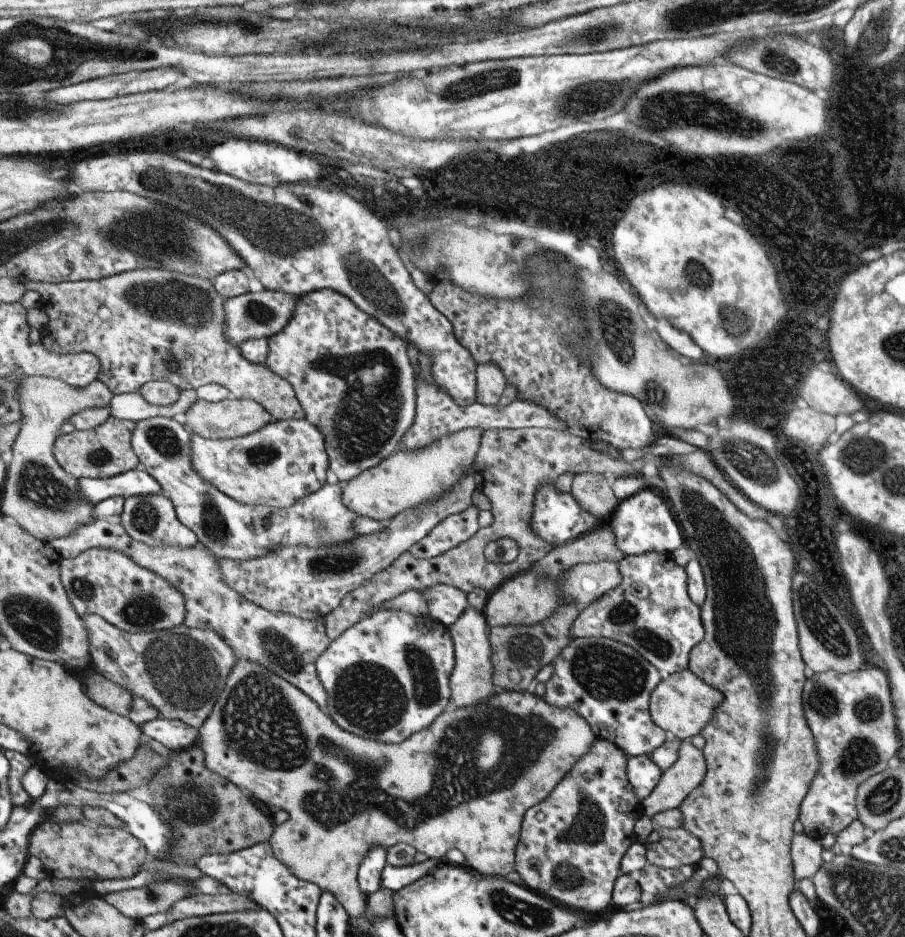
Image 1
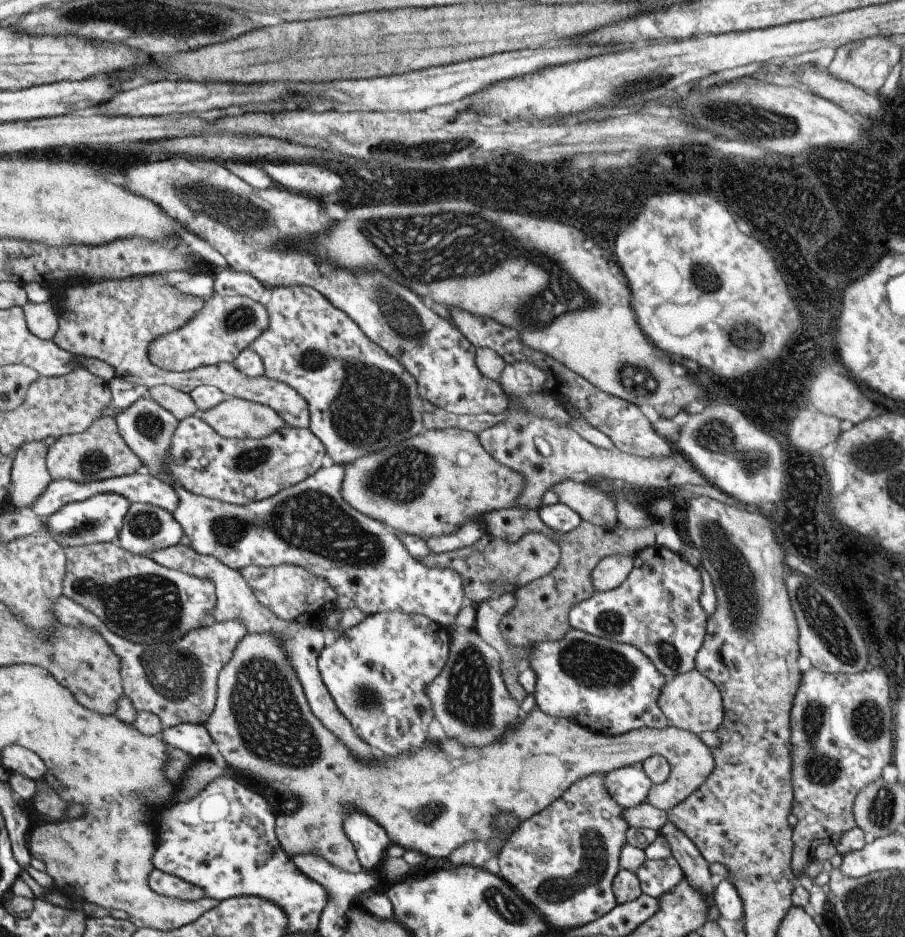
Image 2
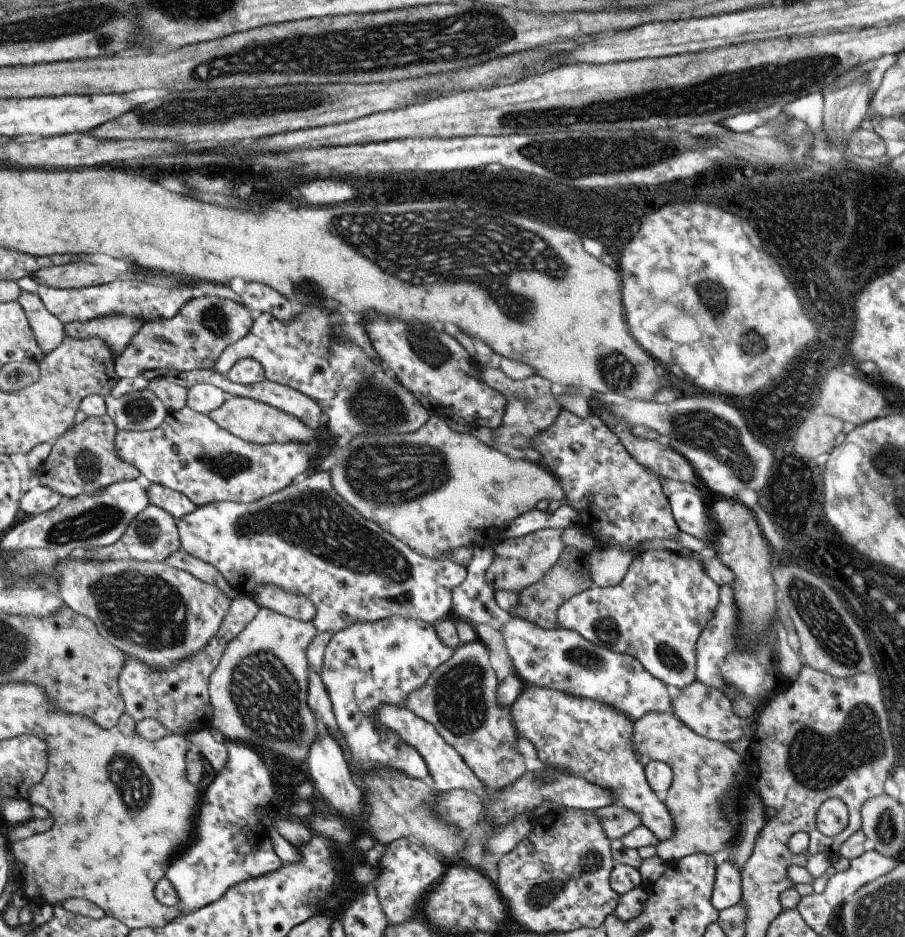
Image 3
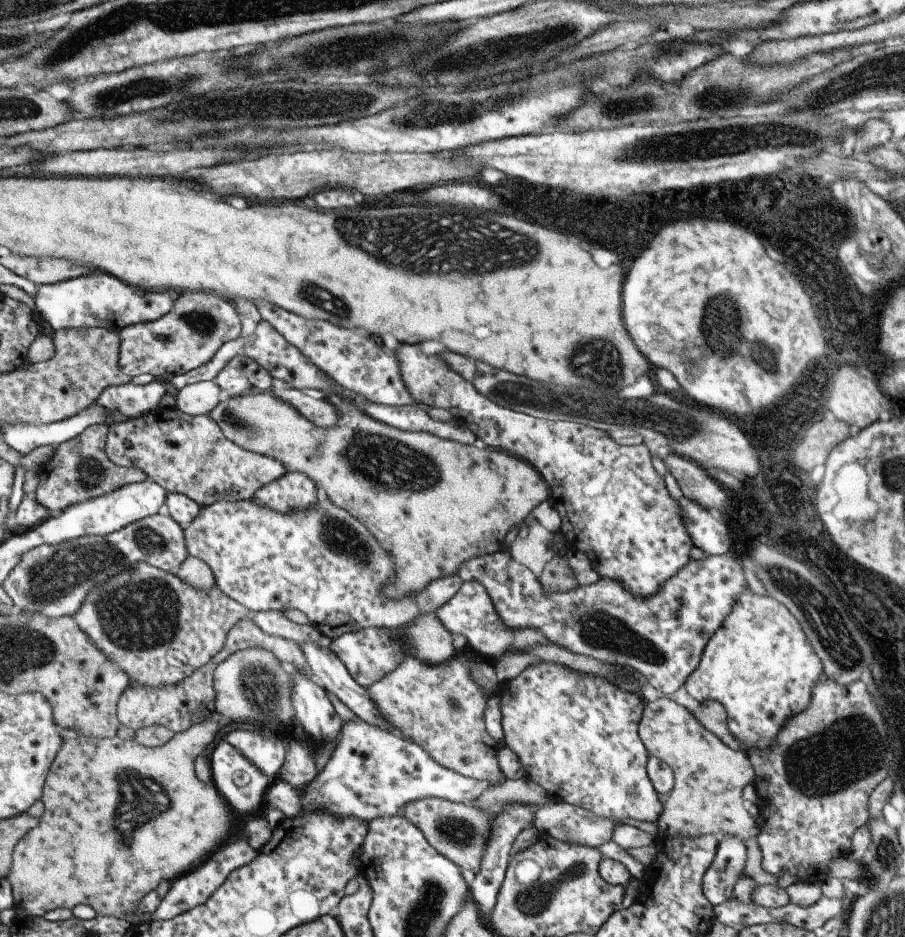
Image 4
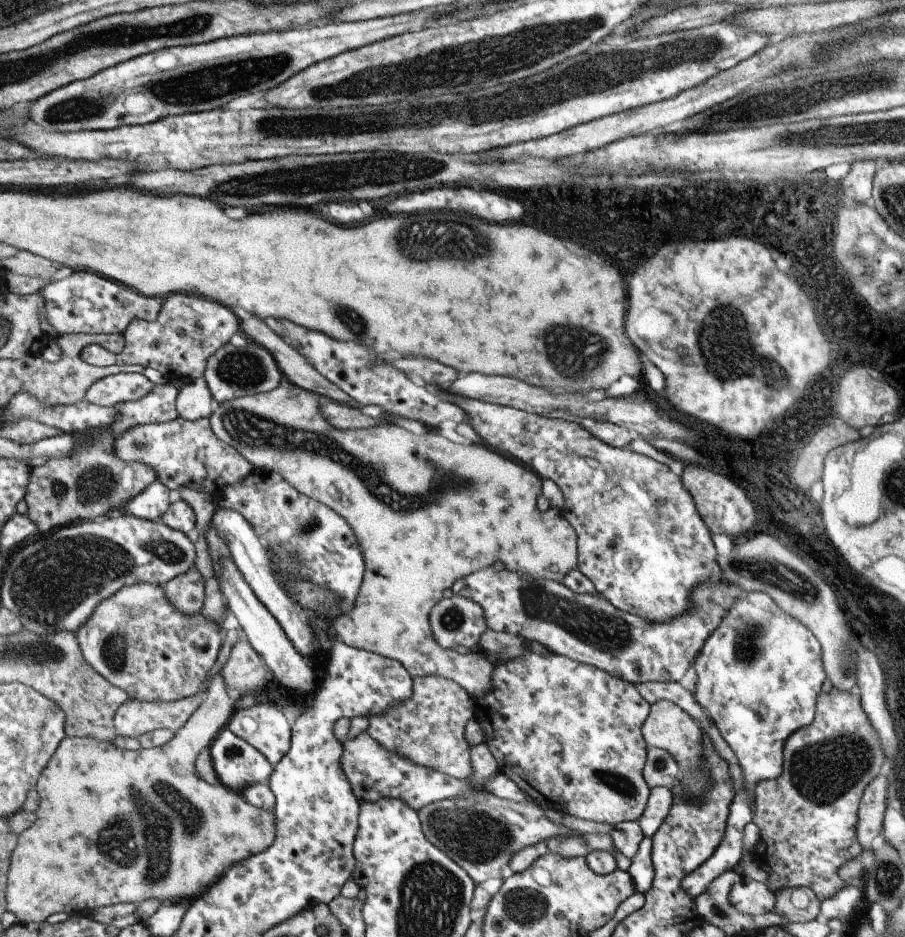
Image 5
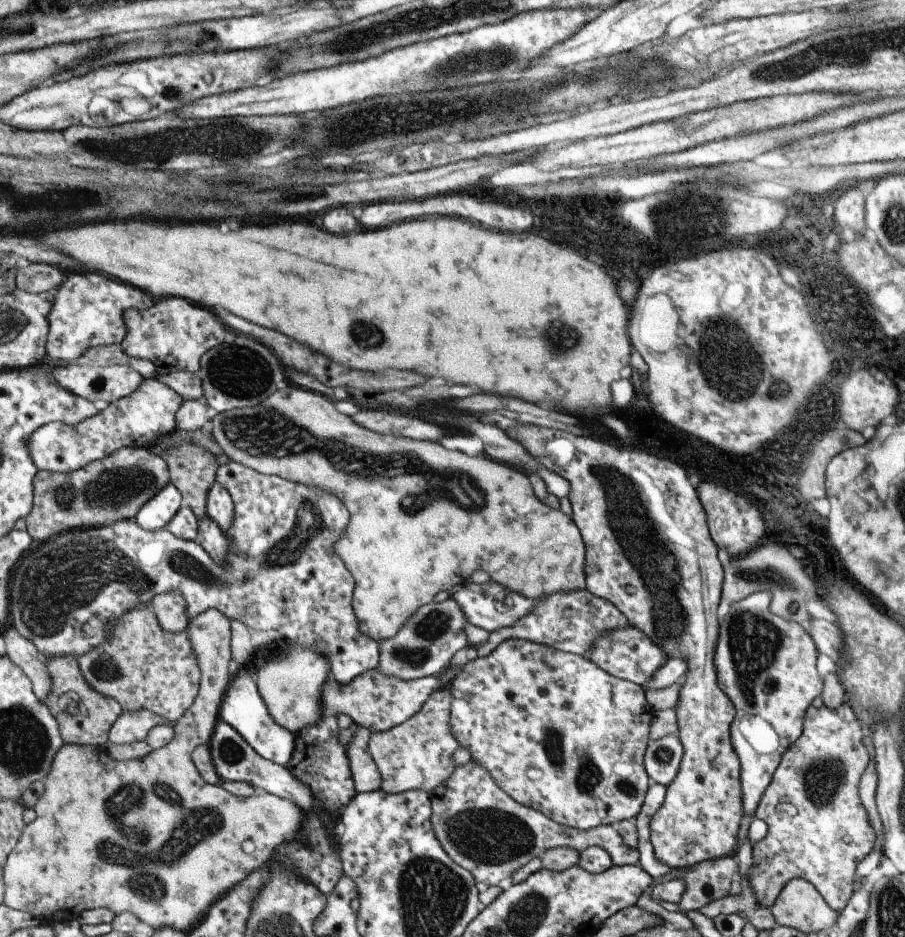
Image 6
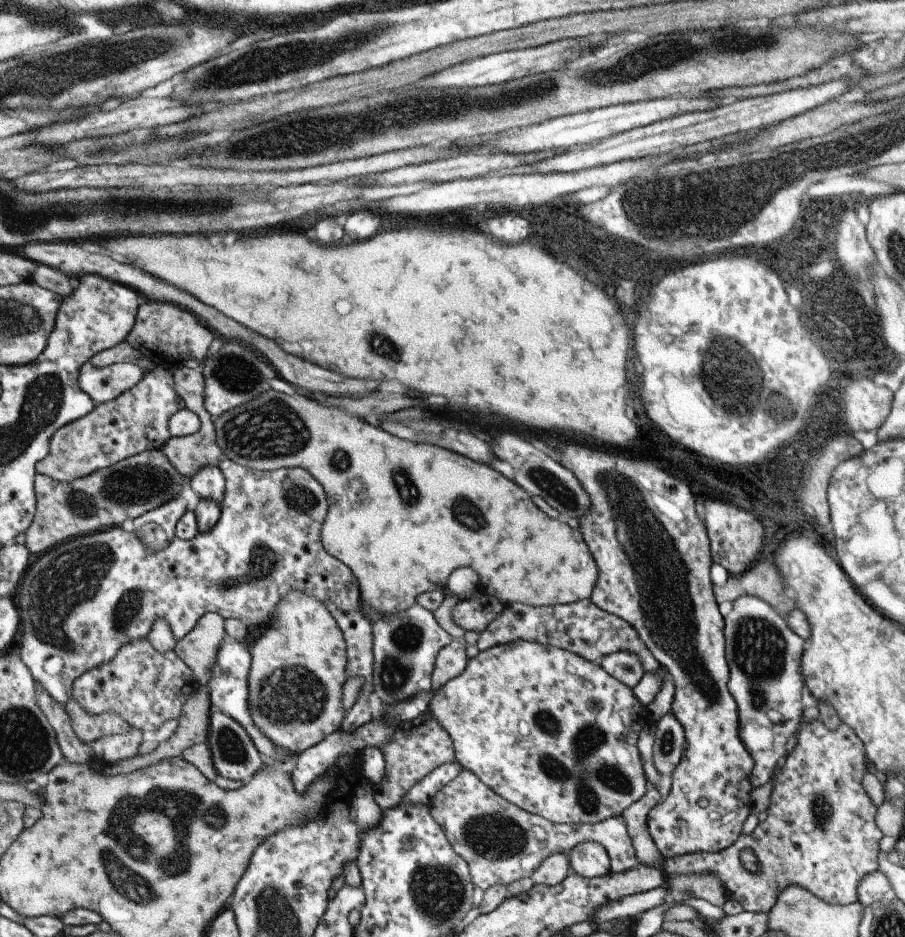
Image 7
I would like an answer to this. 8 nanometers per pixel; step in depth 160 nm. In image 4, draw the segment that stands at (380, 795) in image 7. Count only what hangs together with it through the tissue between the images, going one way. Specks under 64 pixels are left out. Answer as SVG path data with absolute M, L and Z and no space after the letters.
M471 648L456 652L449 661L438 665L429 665L409 656L387 676L368 687L367 692L372 704L376 706L376 712L396 730L396 734L419 745L443 768L478 781L501 781L505 778L497 765L497 751L501 747L499 742L487 734L483 725L486 694L470 677L470 665L478 663L483 666L486 660Z

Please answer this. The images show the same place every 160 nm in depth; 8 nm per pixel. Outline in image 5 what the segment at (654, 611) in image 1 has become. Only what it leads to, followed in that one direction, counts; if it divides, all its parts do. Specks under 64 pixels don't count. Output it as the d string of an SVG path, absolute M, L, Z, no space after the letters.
M492 567L477 569L463 578L458 578L450 589L453 595L470 598L483 609L487 629L530 639L551 653L593 665L631 684L677 683L681 680L691 661L698 655L705 639L719 626L729 607L739 596L743 596L743 590L739 586L723 578L716 585L701 583L690 590L692 609L688 613L684 611L682 617L673 617L670 621L654 623L616 609L599 593L577 594L569 590L562 582L525 577L524 574L507 569L497 571Z

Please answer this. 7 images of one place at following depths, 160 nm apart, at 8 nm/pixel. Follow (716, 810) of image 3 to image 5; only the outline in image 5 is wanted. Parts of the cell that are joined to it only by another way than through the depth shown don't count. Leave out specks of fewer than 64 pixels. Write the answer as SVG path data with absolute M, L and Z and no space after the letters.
M658 700L650 704L649 714L642 722L640 731L647 747L655 747L664 750L673 757L679 770L679 778L676 784L687 787L701 799L704 794L705 783L708 782L708 774L700 770L702 762L702 730L698 722L691 718L684 710L668 700Z

